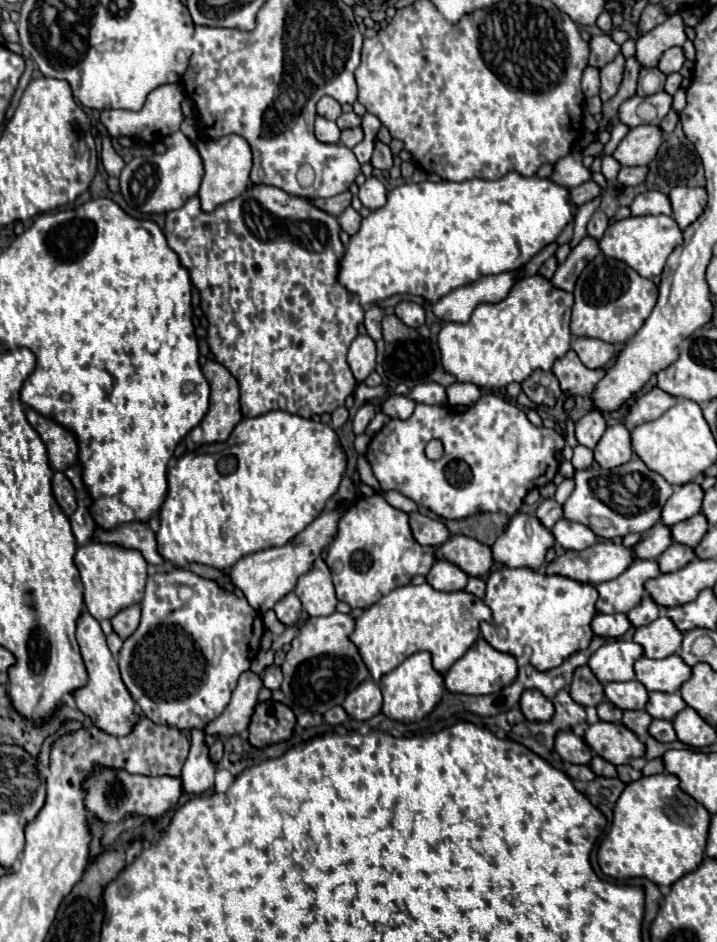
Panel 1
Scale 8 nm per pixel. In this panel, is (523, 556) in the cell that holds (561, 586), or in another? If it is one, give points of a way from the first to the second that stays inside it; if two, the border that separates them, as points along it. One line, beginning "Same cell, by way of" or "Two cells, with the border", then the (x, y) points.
Two cells, with the border (506, 566), (510, 568), (526, 567), (533, 568), (534, 570), (544, 568)

